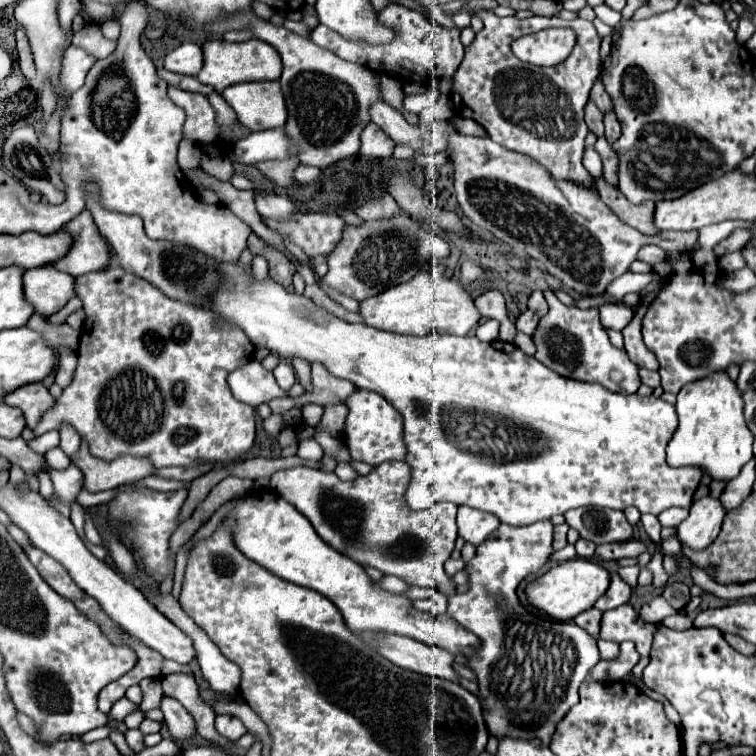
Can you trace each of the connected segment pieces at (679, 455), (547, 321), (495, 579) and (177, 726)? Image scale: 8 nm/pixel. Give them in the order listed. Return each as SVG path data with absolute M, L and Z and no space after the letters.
M715 372L705 380L687 384L677 394L679 426L667 444L667 464L673 468L697 466L717 482L729 482L753 458L753 436L743 418L743 398L727 372Z
M545 290L545 298L549 302L549 312L539 320L539 326L533 334L533 344L537 348L535 358L565 378L597 382L619 394L635 394L641 386L637 366L627 358L625 350L619 350L611 344L607 330L599 320L599 308L591 306L587 310L579 310L575 306L565 306L551 290Z
M541 520L531 526L501 524L467 564L469 592L451 596L447 614L481 638L481 650L469 658L469 668L477 672L479 694L483 696L485 722L497 738L539 738L543 746L551 742L557 722L579 702L579 686L599 662L597 638L587 636L575 622L551 626L551 620L529 616L519 604L515 588L529 576L541 572L551 556L553 524Z
M163 696L161 712L165 714L165 724L169 728L169 734L177 744L183 744L183 742L189 742L195 738L197 724L195 724L193 716L175 698Z

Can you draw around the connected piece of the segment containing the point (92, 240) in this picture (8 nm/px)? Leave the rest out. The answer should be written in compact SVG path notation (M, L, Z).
M87 210L73 218L63 230L71 236L73 244L61 260L55 260L49 266L55 266L55 270L77 278L87 272L103 270L109 264L111 252L107 248L107 242L97 232L97 226L93 224L93 218Z

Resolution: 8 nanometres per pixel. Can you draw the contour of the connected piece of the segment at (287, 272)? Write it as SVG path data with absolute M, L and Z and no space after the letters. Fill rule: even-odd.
M271 246L265 248L265 258L267 258L267 262L269 262L269 276L271 276L275 282L283 284L287 290L291 290L291 286L293 286L293 284L291 284L291 276L293 276L293 272L295 272L293 262L291 262L283 252L279 252L279 250L271 248Z

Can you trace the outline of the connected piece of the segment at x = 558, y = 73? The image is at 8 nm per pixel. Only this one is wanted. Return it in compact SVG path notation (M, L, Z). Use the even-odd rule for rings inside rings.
M487 10L480 11L474 15L478 16L482 20L484 27L476 34L475 40L473 40L473 44L471 44L471 48L465 48L465 58L463 58L459 70L455 72L453 86L451 86L451 102L453 102L453 110L455 110L455 114L479 122L479 124L489 132L491 140L495 140L497 144L501 144L501 146L507 148L507 150L523 152L523 156L529 156L529 158L533 158L535 162L543 164L543 168L547 168L547 172L551 172L551 176L555 176L557 180L571 180L571 182L575 182L575 184L581 184L581 186L587 186L587 188L589 188L593 180L591 180L591 174L589 174L589 172L585 170L585 166L583 166L583 148L585 148L585 136L587 136L587 124L585 124L585 120L583 120L583 108L585 108L585 104L589 102L591 86L595 84L595 80L597 80L597 76L599 76L599 44L601 44L601 38L597 36L595 26L593 26L591 22L583 20L583 18L563 20L563 18L557 18L557 16L555 16L555 18L533 16L533 18L523 18L523 20L519 20L519 18L514 17L501 18ZM559 26L563 26L563 28L571 28L571 30L575 32L575 36L577 36L575 48L571 50L570 56L559 65L551 67L530 66L531 68L529 68L529 64L521 62L521 60L513 54L513 50L511 50L511 42L513 42L513 40L517 40L517 38L521 38L521 36L527 36L527 34L533 34L533 32L539 32L539 30L545 30L545 28L559 28Z

